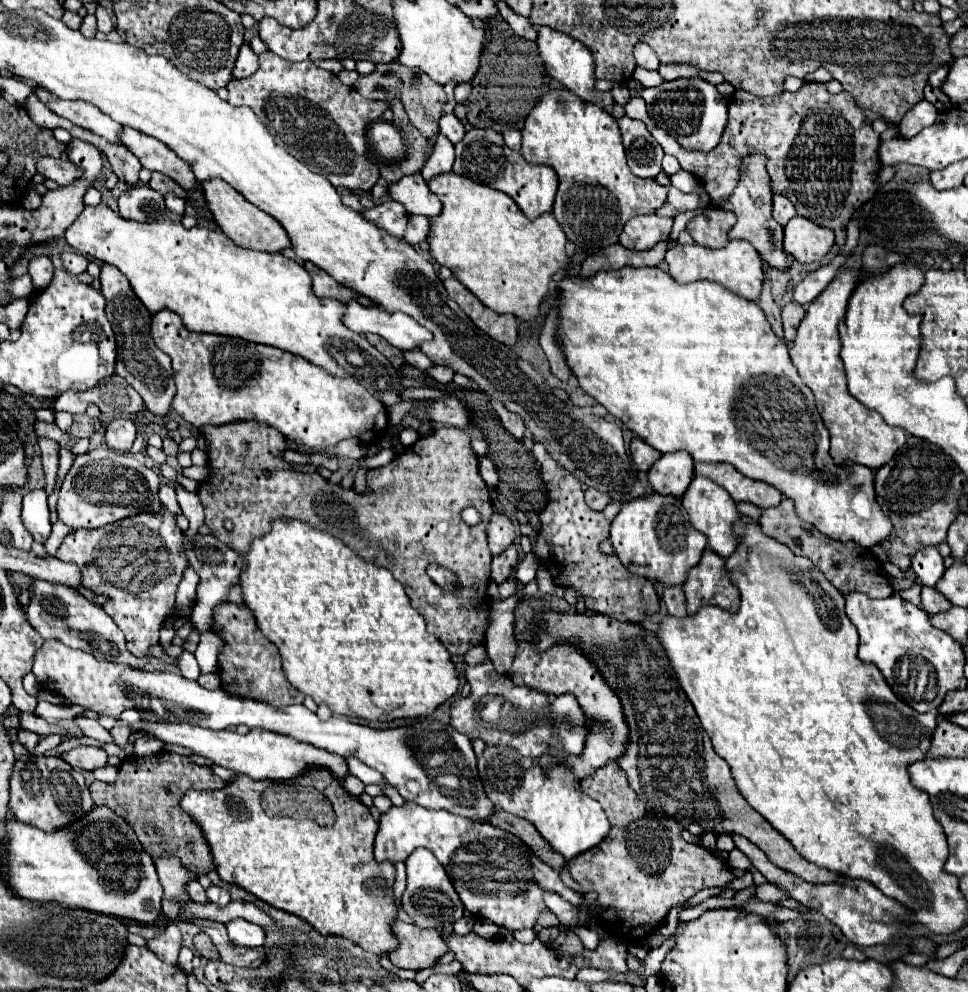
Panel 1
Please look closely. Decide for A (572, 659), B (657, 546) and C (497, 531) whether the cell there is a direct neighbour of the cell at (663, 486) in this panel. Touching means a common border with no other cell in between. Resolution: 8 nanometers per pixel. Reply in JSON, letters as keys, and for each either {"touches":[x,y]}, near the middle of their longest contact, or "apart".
{"A":"apart","B":{"touches":[666,495]},"C":"apart"}

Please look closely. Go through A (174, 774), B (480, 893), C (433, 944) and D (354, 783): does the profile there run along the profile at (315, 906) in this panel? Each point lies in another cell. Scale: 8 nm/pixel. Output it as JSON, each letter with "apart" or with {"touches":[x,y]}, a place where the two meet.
{"A":{"touches":[197,821]},"B":{"touches":[373,848]},"C":{"touches":[394,935]},"D":{"touches":[348,793]}}

